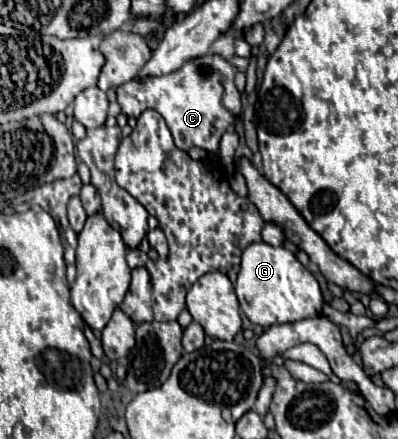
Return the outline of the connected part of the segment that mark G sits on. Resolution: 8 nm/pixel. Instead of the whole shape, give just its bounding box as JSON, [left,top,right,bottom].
[235,242,323,328]

